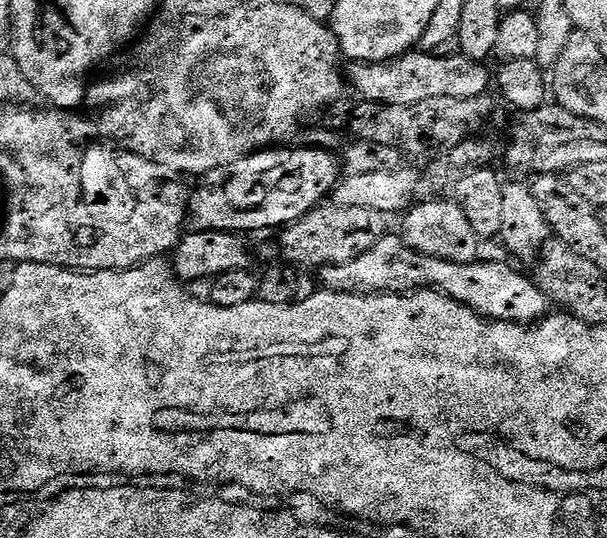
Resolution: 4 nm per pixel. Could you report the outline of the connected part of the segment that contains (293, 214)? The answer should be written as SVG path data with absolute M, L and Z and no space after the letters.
M287 147L284 151L264 149L247 155L233 165L213 169L202 176L189 195L189 223L196 231L267 231L270 227L282 229L293 221L305 217L313 208L320 206L323 199L332 194L341 178L339 159L331 151L322 151L319 147Z

